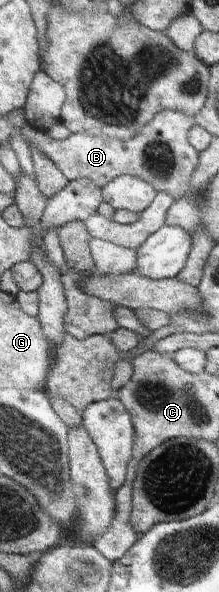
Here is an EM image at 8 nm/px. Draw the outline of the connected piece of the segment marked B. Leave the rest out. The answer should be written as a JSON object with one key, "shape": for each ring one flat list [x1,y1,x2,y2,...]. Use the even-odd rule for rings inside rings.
{"shape":[[165,110,159,112,141,132,127,141,111,140,107,136,89,136,89,134,70,134,65,140,51,140,47,136,47,130,36,129,27,121,23,126,23,134,27,146,30,149,37,148,45,156,49,156,49,160,69,181,89,178,99,188,103,188,119,176,135,176,149,182,155,192,165,192,175,201,191,192,192,175,198,166,200,152,188,142,188,133,193,126,193,117]]}

